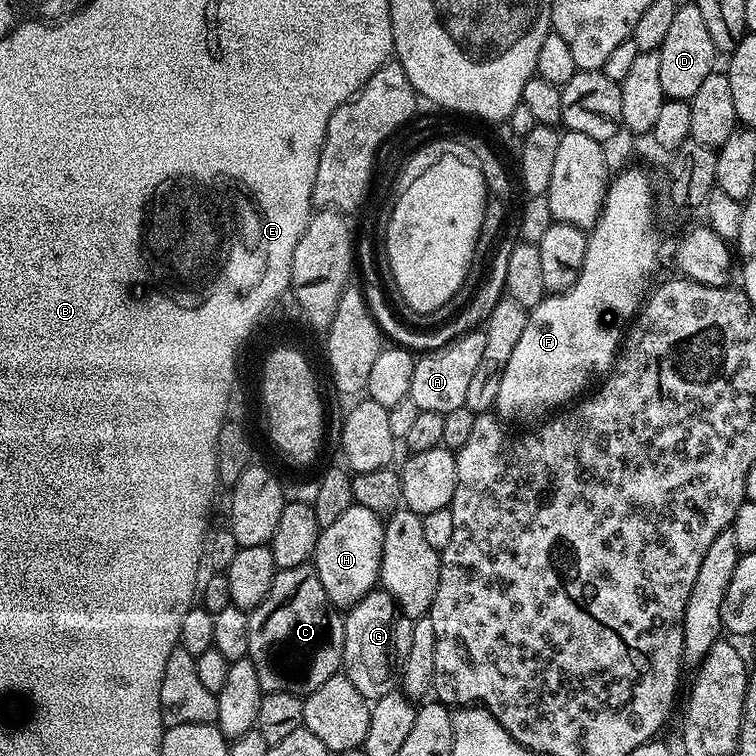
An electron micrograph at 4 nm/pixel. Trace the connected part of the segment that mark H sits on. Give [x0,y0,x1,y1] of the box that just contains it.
[314,503,384,609]

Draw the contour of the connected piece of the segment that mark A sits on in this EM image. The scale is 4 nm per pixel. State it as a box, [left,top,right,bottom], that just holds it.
[408,330,486,413]

